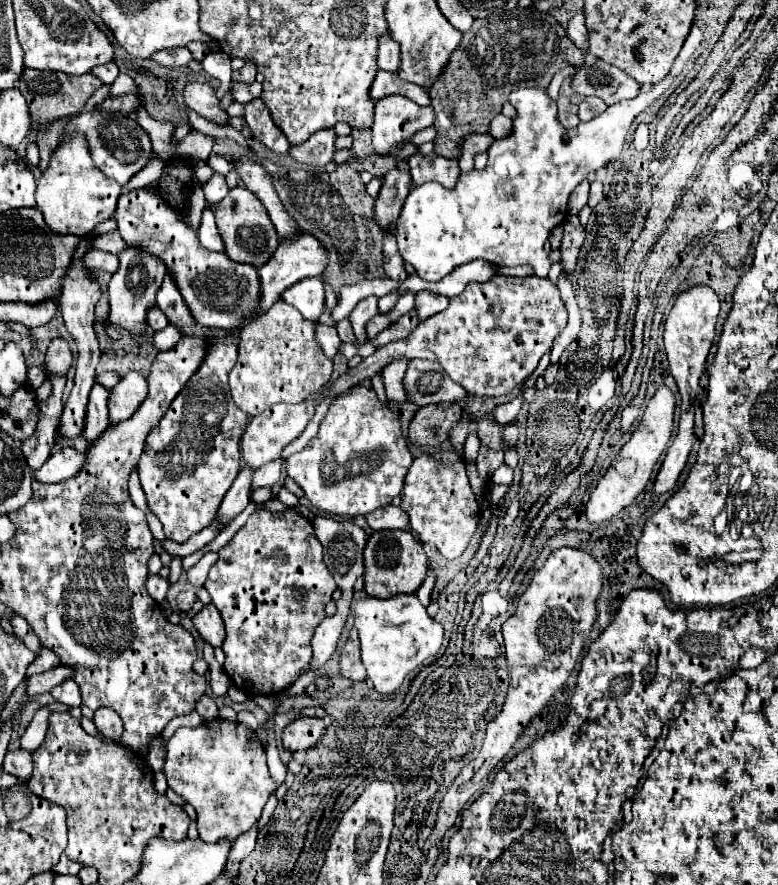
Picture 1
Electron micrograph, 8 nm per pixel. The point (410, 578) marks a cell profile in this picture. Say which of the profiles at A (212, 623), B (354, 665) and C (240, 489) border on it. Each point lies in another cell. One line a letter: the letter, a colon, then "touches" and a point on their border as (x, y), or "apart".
A: apart
B: apart
C: apart

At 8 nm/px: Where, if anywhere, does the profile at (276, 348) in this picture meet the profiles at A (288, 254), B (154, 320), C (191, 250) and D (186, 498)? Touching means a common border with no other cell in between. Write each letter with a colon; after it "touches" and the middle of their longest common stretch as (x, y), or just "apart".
A: touches (271, 306)
B: apart
C: touches (250, 322)
D: touches (228, 380)

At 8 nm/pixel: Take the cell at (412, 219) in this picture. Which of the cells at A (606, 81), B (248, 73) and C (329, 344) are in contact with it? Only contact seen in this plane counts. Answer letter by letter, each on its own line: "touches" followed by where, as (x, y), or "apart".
A: touches (624, 99)
B: apart
C: apart

